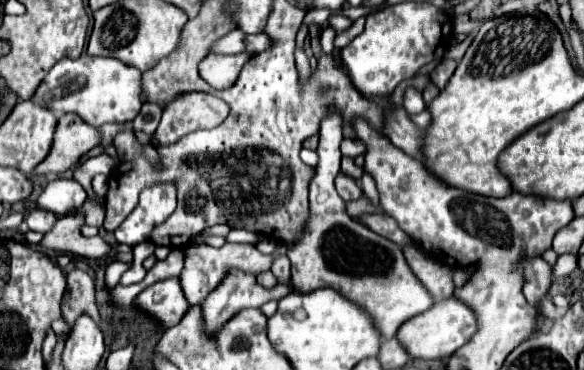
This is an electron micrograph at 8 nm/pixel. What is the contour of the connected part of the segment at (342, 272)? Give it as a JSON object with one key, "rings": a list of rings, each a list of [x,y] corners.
{"rings":[[[330,111],[320,123],[320,161],[316,165],[316,177],[310,183],[310,217],[302,235],[286,253],[292,263],[290,285],[300,293],[330,287],[340,295],[346,295],[346,299],[356,301],[370,319],[374,319],[374,325],[382,331],[382,339],[392,339],[398,327],[410,317],[426,311],[434,303],[434,297],[412,275],[402,249],[396,243],[376,235],[346,213],[346,203],[334,189],[334,179],[340,173],[342,139],[342,115]]]}

